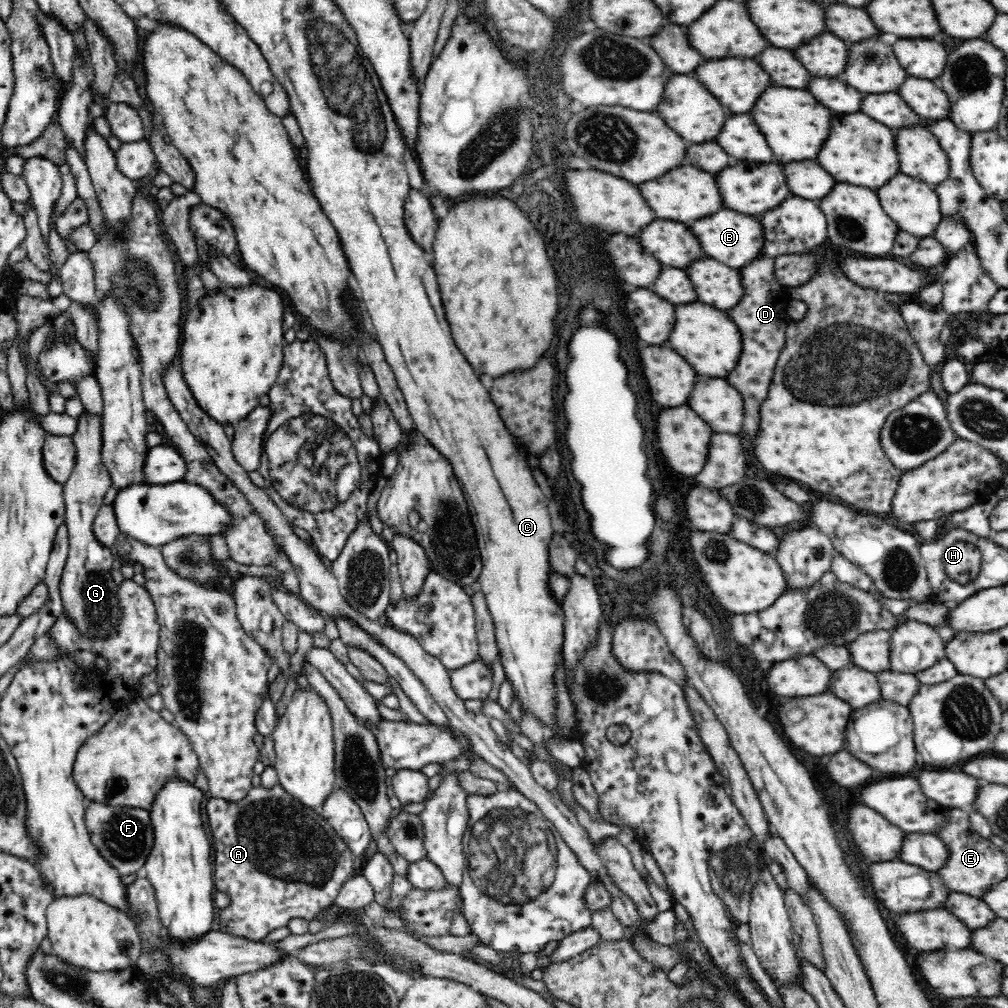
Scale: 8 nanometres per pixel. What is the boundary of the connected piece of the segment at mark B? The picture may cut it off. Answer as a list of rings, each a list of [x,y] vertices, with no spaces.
[[[720,210],[712,216],[694,220],[690,224],[694,236],[700,240],[702,250],[714,258],[720,260],[722,264],[728,264],[730,268],[742,268],[752,260],[760,257],[760,250],[764,246],[764,232],[758,220],[754,220],[754,216],[744,216],[740,212],[732,212],[732,210]]]

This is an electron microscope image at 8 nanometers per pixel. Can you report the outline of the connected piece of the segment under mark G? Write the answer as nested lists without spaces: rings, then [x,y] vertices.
[[[85,412],[77,421],[78,430],[73,436],[76,462],[70,478],[63,484],[66,507],[65,523],[68,527],[70,550],[58,589],[63,605],[62,616],[66,617],[69,622],[76,626],[76,629],[85,640],[95,640],[96,642],[96,640],[104,640],[104,638],[112,636],[116,632],[116,628],[120,628],[121,616],[124,615],[122,607],[120,607],[120,601],[118,601],[120,586],[113,580],[112,565],[116,558],[111,549],[96,541],[94,531],[92,531],[92,524],[94,524],[94,518],[102,506],[102,500],[104,500],[108,488],[114,486],[114,484],[111,481],[109,470],[101,459],[102,421],[100,417],[91,416]]]

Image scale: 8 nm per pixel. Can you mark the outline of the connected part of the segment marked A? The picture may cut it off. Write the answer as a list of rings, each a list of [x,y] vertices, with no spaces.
[[[280,784],[269,789],[262,785],[252,787],[238,802],[212,797],[206,804],[206,812],[214,839],[214,884],[231,898],[230,906],[216,910],[219,930],[228,935],[258,942],[271,930],[286,926],[292,918],[310,921],[321,908],[335,902],[344,882],[352,877],[354,854],[348,845],[322,813],[305,807]]]

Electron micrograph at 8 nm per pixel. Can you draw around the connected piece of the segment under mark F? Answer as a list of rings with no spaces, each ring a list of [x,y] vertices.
[[[89,802],[86,804],[85,825],[94,847],[121,876],[143,871],[146,859],[155,842],[149,811]]]

